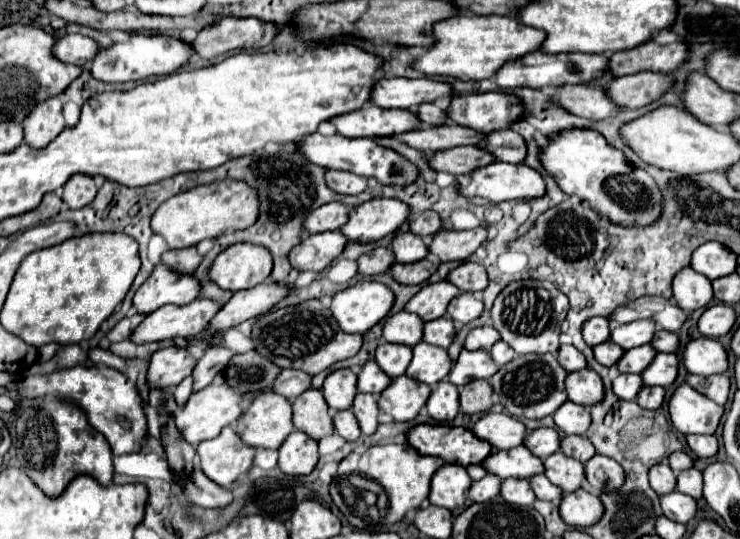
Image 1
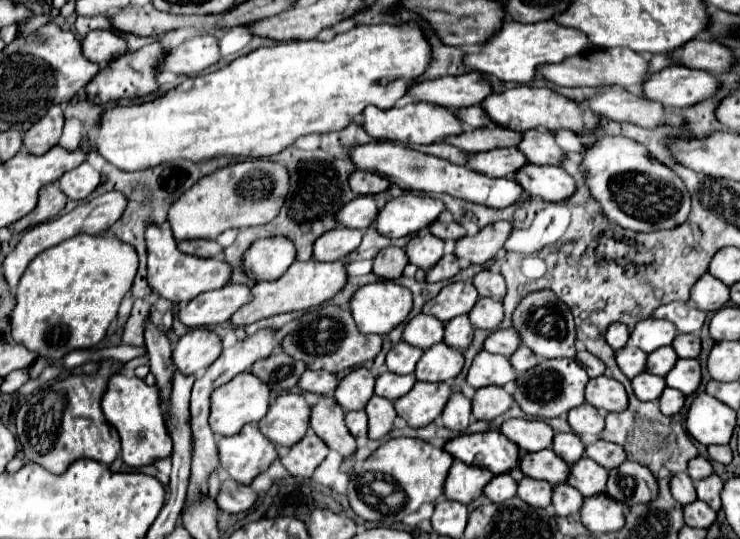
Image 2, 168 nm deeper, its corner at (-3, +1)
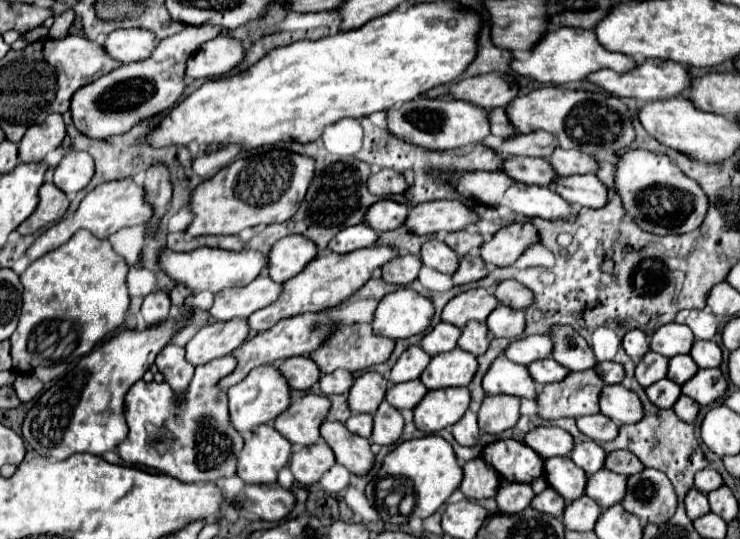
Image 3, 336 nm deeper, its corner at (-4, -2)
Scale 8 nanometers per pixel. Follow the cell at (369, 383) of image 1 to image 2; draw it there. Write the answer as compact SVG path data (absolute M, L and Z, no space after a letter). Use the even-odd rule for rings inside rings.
M384 373L376 379L376 395L386 397L390 401L400 399L402 395L406 395L416 383L416 375L394 375L394 373Z

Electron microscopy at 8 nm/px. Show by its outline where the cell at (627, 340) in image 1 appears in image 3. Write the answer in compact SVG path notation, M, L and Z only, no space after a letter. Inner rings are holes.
M671 322L671 324L661 326L649 336L649 350L667 358L677 356L677 354L689 354L693 340L695 338L689 326Z

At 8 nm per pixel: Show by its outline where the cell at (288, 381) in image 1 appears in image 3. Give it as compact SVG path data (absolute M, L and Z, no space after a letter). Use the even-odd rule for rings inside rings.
M335 370L333 374L323 374L319 378L319 388L325 396L347 394L353 386L353 374L347 370Z

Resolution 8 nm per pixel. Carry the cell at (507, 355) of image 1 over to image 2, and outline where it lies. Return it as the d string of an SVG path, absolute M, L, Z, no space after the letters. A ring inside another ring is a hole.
M520 347L520 351L516 351L516 355L510 357L510 363L518 373L526 373L528 369L538 365L538 357L528 347Z

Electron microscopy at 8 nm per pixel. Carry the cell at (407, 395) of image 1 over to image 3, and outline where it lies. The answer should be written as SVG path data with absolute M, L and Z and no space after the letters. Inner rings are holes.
M467 388L429 390L419 406L413 408L413 422L417 430L433 434L447 426L453 426L469 408L469 402L471 398Z

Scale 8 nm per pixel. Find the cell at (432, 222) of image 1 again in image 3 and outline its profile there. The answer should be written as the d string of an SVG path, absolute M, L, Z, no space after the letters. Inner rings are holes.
M459 230L459 232L449 232L445 236L445 244L457 252L457 256L463 256L467 254L471 248L479 248L483 244L483 238L481 234L469 234L465 230Z

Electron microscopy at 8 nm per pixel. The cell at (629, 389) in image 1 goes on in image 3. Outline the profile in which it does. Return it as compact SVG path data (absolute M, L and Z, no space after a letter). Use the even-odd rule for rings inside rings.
M663 378L661 382L655 382L653 386L645 388L645 392L647 392L647 398L655 406L659 406L659 408L671 408L677 402L677 398L681 396L681 386L677 386L669 378Z

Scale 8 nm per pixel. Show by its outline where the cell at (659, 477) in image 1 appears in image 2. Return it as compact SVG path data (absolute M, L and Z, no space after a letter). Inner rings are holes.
M680 473L680 475L674 475L674 477L672 477L670 491L672 491L674 499L676 499L678 503L682 503L682 505L694 503L694 501L698 499L696 489L694 489L694 483L692 483L692 479L690 479L686 473Z

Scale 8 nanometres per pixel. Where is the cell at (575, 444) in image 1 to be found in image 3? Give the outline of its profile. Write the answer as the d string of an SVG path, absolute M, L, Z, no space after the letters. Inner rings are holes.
M615 450L615 452L609 452L609 454L607 454L605 468L607 468L607 470L611 470L611 472L615 472L615 474L631 476L631 474L641 472L643 464L641 464L641 462L639 462L639 458L637 458L637 456L633 456L631 452Z

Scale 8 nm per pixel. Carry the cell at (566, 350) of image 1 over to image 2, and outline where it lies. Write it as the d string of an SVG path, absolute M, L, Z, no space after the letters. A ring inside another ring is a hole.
M578 351L576 359L582 363L582 367L588 371L590 377L600 377L606 373L606 365L596 355L592 355L588 351Z

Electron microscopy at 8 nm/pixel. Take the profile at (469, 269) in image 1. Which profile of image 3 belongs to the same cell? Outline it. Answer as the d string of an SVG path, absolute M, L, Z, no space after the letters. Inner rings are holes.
M503 280L497 284L495 288L495 298L511 308L527 308L533 302L533 294L531 290L527 290L523 284L515 282L515 280Z

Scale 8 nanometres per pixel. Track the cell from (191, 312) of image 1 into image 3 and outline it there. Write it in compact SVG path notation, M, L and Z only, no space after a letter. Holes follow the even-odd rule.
M263 274L245 286L217 292L207 314L217 322L247 318L255 310L273 304L279 298L279 292L281 292L281 284L273 282Z

